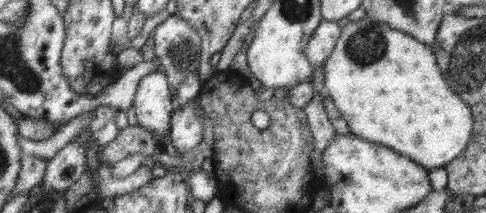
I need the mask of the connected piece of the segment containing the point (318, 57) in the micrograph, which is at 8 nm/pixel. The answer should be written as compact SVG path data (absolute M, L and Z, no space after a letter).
M323 20L311 34L307 42L305 55L314 67L323 64L327 56L333 51L337 38L341 33L341 26L337 22Z

